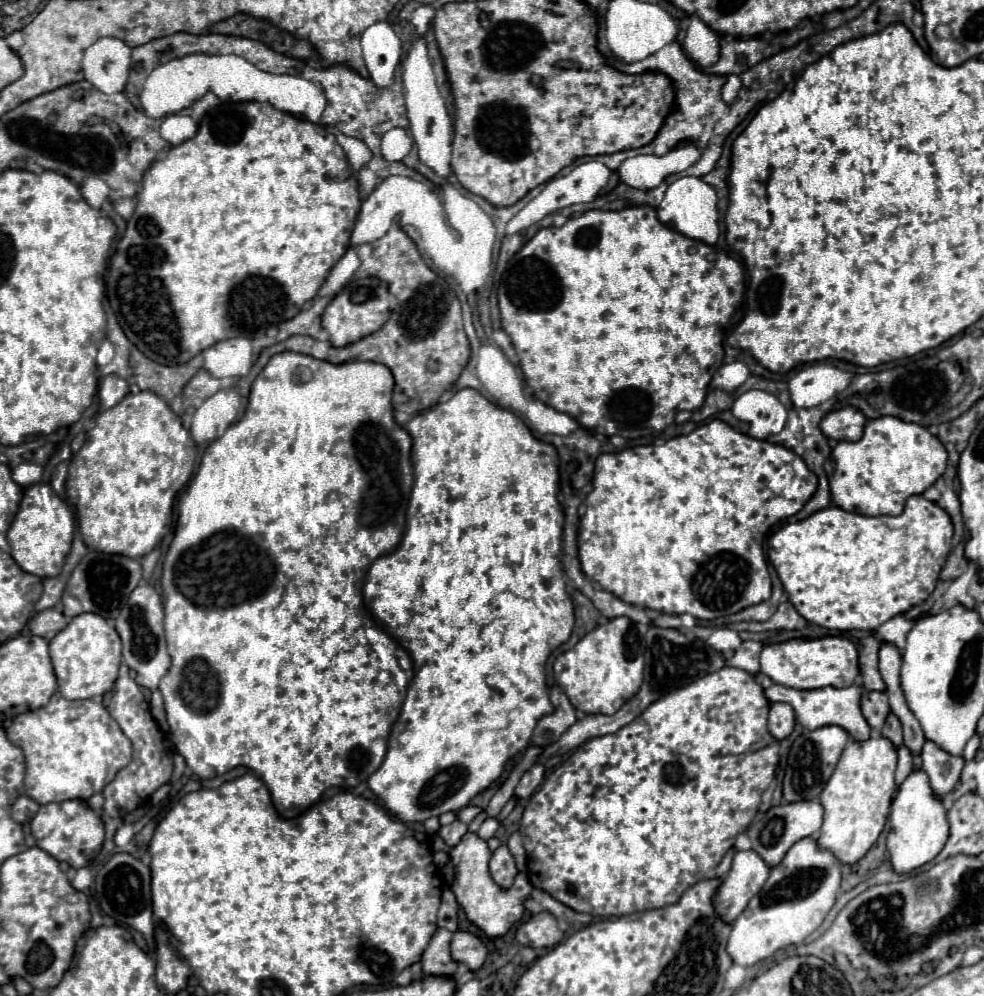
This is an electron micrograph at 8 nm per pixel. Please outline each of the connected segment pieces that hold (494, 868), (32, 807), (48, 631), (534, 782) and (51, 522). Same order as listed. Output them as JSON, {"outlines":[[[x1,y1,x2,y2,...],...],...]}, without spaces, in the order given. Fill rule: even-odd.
{"outlines":[[[502,844,498,850,492,852,490,862,488,862,488,872,498,886,502,886,502,888,512,886,518,870,516,870,516,864,514,864,514,858,512,858,508,846]],[[20,796,14,806,12,806,12,818,18,822,18,824,26,824,30,822,30,818,34,818,34,814,38,812,40,804,34,802,32,798,28,796]],[[50,608,50,610,38,612,38,614,28,622,28,628,30,628,30,632,32,632,34,636,52,640,66,624,68,624,66,616,64,616,62,612,58,612,56,608]],[[534,764,518,782,514,794,522,800,522,798,530,798,534,794,534,790,542,784,542,778,544,778,544,766,540,764]],[[44,482,28,486,24,490,18,514,6,534,8,544,12,548,12,558,18,562,18,566,40,578,58,576,64,566,64,558,70,552,72,536,74,536,74,514,54,494,52,486]]]}

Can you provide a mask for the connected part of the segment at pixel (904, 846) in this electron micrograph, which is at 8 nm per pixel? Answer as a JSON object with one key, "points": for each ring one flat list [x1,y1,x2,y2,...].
{"points":[[924,770,912,772,904,784,898,788,898,794,890,810,890,832,886,836,886,850,890,864,896,874,908,874,926,862,934,860,948,838,948,818,940,800,934,798]]}

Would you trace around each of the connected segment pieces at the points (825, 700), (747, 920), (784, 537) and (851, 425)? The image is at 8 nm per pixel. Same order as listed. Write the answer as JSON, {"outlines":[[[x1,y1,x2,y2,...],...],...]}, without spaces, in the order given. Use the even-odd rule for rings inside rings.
{"outlines":[[[774,684,766,690,766,698,770,702,790,704,796,712,796,720,804,728,816,730,818,726,842,726,858,742,870,738,870,726,860,710,860,694,862,694,862,688,858,688,858,686,848,686,848,688,826,686,826,688,818,688,818,690,794,690,794,688]],[[804,838,804,840,796,842,788,850,786,858,770,870,770,878,766,880,762,892,756,894,748,902,746,910,734,920,726,952,730,954,734,964,748,968,748,966,754,966,760,960,770,958,776,950,780,950,784,946,800,944,806,936,810,936,824,922,826,914,830,912,830,908,836,902,838,892,840,892,840,864,836,862,836,858,828,850,818,848,816,840,812,840,812,838]],[[910,496,900,516,862,516,828,506,806,520,780,526,766,542,766,554,778,572,778,578,792,606,806,618,826,630,876,630,896,614,922,604,934,590,942,566,952,548,950,516,924,496]],[[846,406,842,410,830,412,822,422,820,430,834,440,858,440,862,438,866,418,860,410,854,410,852,406]]]}

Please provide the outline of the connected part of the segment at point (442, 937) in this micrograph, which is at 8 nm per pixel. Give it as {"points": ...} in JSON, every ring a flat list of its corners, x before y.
{"points":[[440,928,432,936,426,952,422,954,422,974,424,976,452,978,456,974,458,962,454,962,450,956,450,940,452,940,452,934,450,930,444,930,444,928]]}

